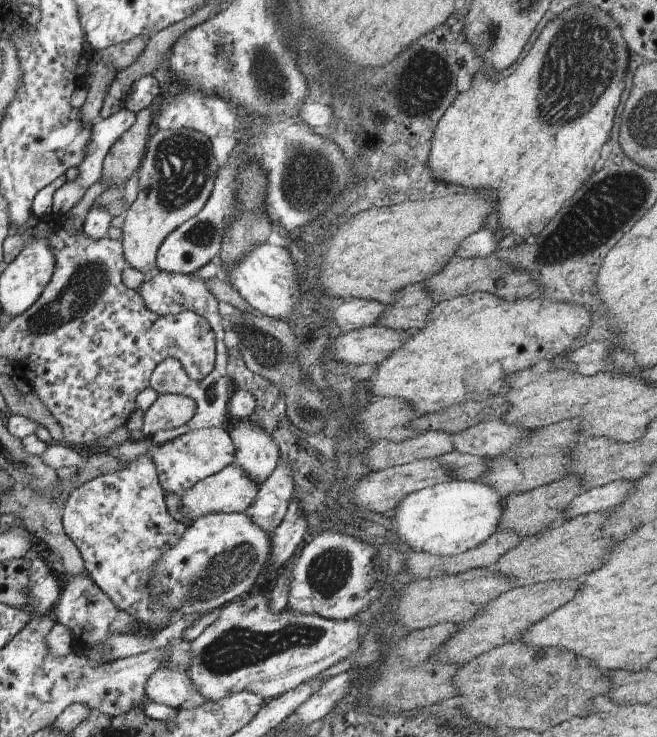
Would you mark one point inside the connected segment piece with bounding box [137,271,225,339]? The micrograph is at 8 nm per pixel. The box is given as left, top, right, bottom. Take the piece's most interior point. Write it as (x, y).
(167, 293)

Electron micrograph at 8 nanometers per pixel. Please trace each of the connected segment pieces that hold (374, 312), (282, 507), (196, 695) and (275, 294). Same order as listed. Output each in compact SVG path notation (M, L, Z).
M354 299L352 302L340 302L329 323L337 324L343 332L376 325L390 304L382 301Z
M279 459L272 474L263 482L255 502L246 513L265 531L273 531L283 522L290 508L294 479L292 463Z
M158 668L146 684L147 700L179 710L195 709L208 702L187 672Z
M269 243L257 244L257 247L248 253L242 261L239 261L228 273L230 286L237 290L250 306L260 310L263 315L289 322L288 316L292 314L292 308L296 300L300 298L298 290L298 274L294 268L294 262L290 258L290 252L280 252Z

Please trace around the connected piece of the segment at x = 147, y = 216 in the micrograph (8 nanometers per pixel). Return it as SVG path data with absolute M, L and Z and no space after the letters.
M155 128L138 170L139 191L136 200L126 210L121 230L123 253L126 255L128 266L134 267L144 275L158 268L158 252L167 237L189 218L195 217L210 200L219 167L212 151L212 140L207 135L192 129Z

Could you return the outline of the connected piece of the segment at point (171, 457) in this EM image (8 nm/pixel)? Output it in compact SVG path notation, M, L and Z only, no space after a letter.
M211 427L183 434L162 446L156 446L152 438L144 438L140 441L130 439L118 448L107 450L107 453L126 463L140 457L150 457L156 467L163 490L182 496L192 486L231 465L236 458L236 446L234 440L230 440L229 432L222 427Z

